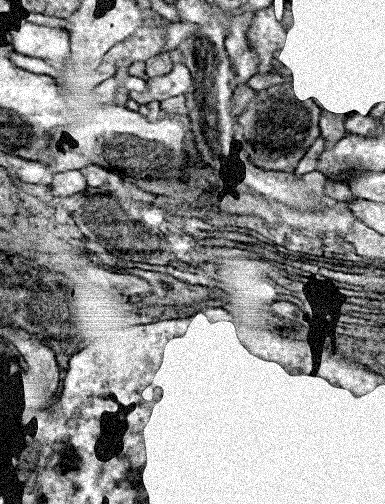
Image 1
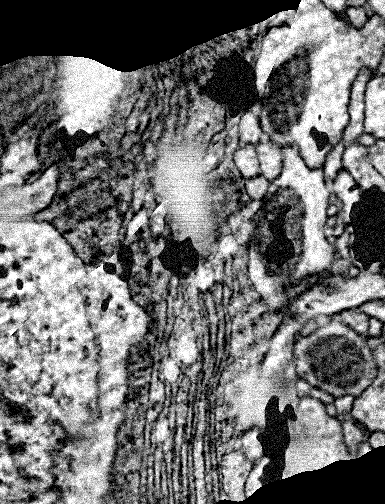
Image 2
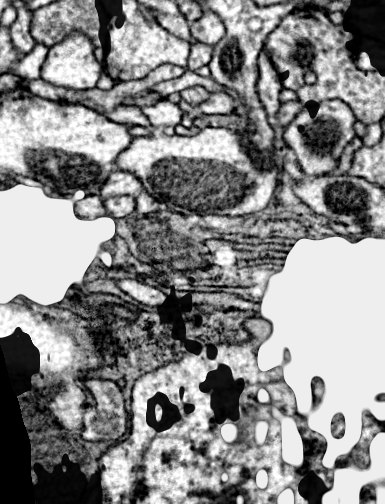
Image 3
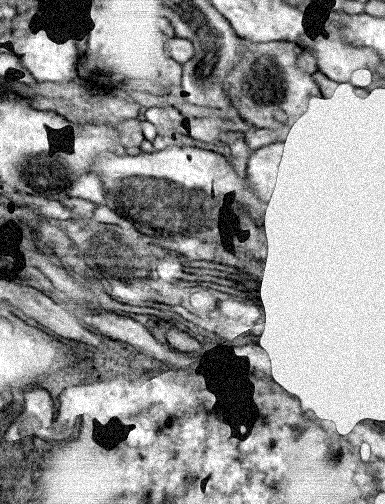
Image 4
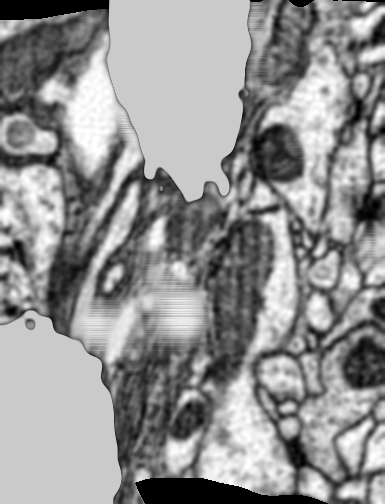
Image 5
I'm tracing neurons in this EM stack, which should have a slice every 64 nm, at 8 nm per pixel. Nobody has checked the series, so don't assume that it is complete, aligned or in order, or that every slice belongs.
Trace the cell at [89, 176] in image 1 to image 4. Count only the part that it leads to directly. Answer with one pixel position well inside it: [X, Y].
[104, 215]

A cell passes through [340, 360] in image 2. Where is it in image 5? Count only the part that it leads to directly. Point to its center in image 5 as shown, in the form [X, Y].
[281, 375]

